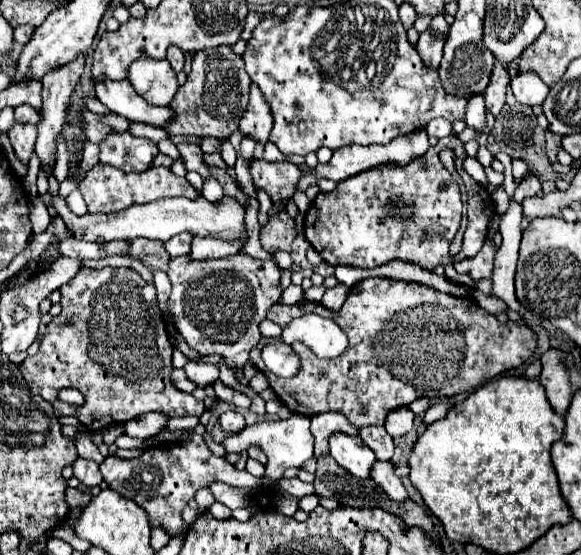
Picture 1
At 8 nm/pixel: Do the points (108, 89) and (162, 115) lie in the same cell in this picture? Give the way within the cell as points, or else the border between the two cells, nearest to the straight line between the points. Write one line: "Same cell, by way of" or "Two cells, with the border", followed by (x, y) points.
Same cell, by way of (135, 108)

